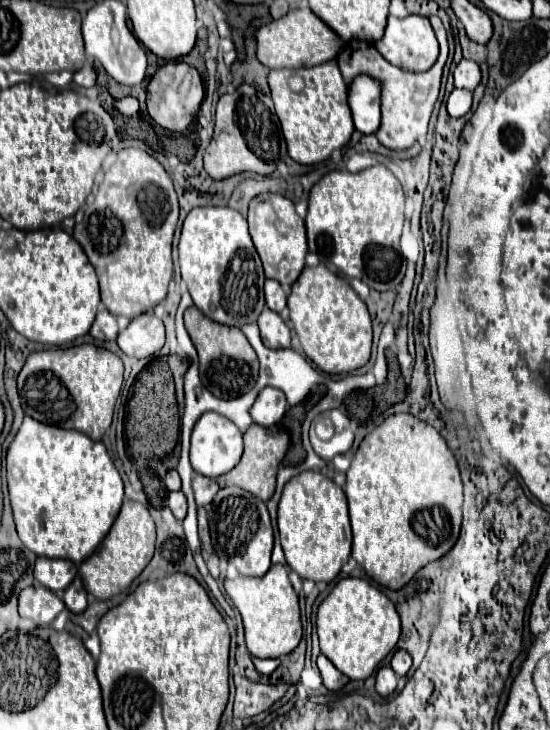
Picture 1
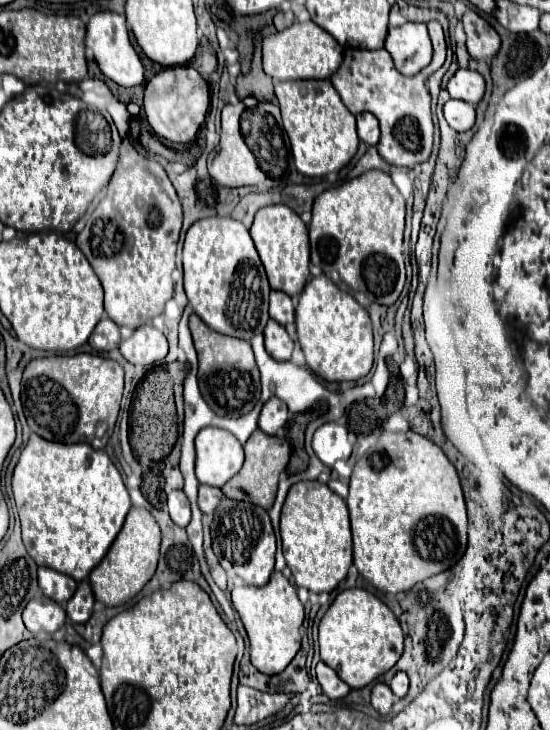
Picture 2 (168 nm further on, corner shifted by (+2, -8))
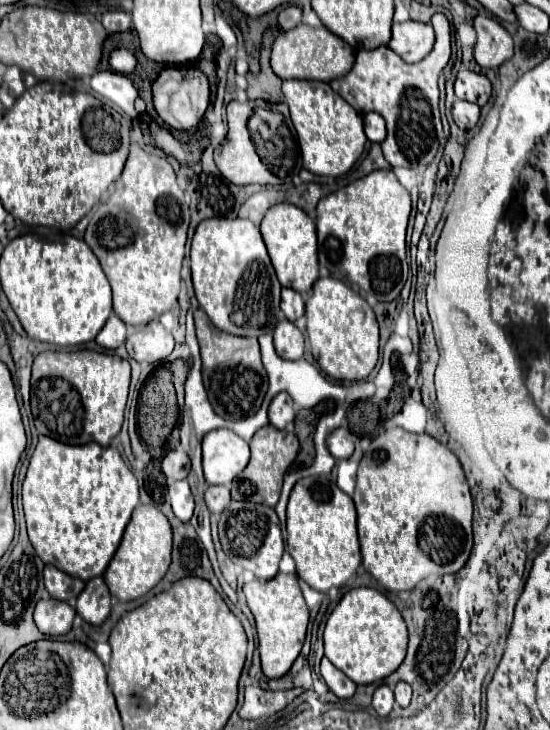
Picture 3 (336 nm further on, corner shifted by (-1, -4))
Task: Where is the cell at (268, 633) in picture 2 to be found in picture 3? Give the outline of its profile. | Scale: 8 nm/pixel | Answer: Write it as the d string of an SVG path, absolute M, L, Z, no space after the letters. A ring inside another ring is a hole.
M277 573L271 581L245 583L243 593L245 593L247 605L255 617L263 673L269 679L283 677L291 669L293 661L297 659L297 655L303 647L307 623L309 623L309 609L305 605L299 585L297 585L297 575Z

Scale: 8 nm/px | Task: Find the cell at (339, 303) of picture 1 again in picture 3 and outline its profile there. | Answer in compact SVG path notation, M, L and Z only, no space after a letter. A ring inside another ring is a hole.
M321 277L315 281L311 297L305 303L305 317L311 353L329 377L359 381L373 371L379 359L379 327L373 309L359 293L333 277Z

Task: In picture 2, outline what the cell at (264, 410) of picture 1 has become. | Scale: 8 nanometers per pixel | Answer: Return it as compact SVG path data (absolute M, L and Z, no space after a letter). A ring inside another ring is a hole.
M272 397L262 407L262 413L260 413L260 419L258 419L258 427L264 433L274 435L280 427L286 425L286 419L288 419L288 407L286 407L286 403L280 401L278 397Z

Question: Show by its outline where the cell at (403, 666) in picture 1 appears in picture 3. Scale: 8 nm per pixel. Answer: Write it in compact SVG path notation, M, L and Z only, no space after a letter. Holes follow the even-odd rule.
M399 681L395 685L395 701L401 705L401 707L407 707L409 701L411 701L411 687L407 687L405 681Z

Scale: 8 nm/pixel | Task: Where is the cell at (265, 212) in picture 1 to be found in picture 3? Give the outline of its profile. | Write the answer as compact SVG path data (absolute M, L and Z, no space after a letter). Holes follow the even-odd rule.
M277 203L265 213L261 221L261 235L267 245L281 287L291 287L303 295L309 293L319 277L319 271L317 271L315 223L307 217L307 213L291 203Z

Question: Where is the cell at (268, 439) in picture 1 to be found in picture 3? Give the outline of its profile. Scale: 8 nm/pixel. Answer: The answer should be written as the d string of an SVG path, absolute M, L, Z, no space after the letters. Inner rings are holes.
M271 425L261 427L253 439L251 439L251 461L249 465L239 473L239 477L233 481L233 499L245 499L253 503L263 503L267 507L275 507L279 501L283 475L287 467L293 463L299 451L299 441L291 431L279 431Z

